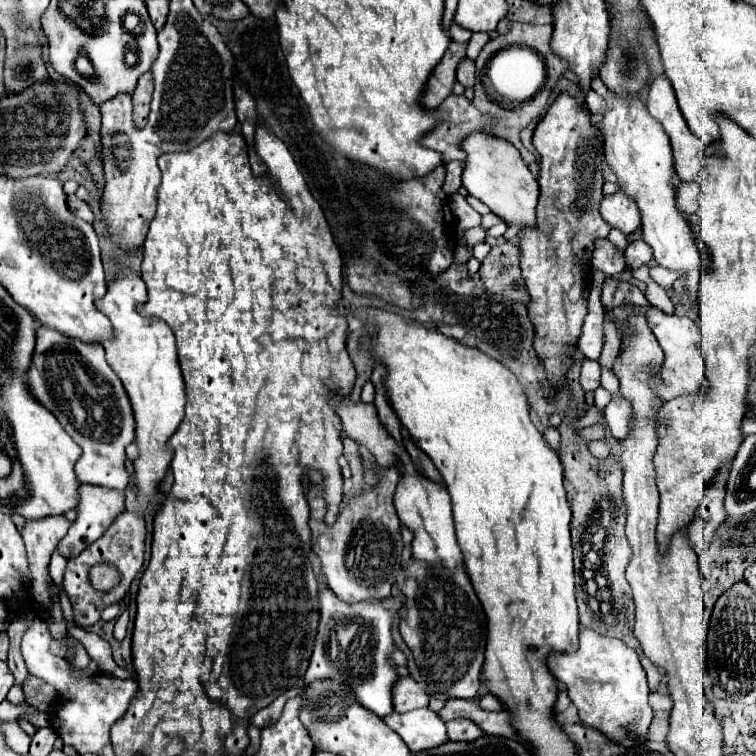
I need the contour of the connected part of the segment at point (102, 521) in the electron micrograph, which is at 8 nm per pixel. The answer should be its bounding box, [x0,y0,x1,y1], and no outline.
[61,485,125,557]

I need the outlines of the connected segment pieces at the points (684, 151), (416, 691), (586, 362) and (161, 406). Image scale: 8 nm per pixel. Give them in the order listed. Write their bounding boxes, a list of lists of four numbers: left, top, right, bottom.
[[647,75,705,187],[393,677,429,713],[581,359,601,391],[97,275,185,505]]

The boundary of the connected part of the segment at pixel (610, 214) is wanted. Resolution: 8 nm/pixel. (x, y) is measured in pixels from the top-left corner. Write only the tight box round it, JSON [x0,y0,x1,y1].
[601,189,641,235]

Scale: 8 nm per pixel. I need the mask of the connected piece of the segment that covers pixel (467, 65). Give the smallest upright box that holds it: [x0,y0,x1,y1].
[457,57,475,87]

